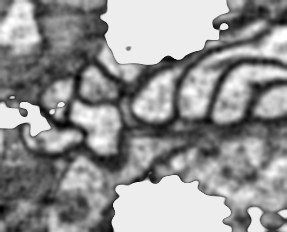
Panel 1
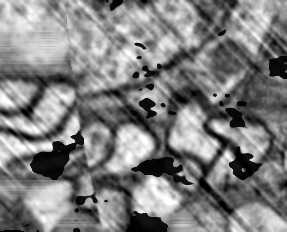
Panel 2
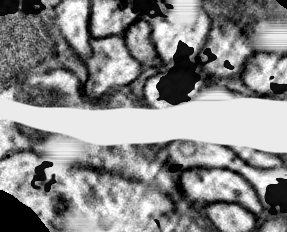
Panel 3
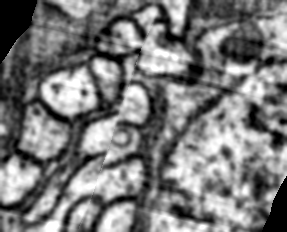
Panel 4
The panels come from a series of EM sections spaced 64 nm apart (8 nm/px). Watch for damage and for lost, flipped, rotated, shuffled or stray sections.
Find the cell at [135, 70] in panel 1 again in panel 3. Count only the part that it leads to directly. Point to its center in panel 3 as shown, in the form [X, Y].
[177, 34]

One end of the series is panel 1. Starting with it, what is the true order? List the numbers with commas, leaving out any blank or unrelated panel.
1, 2, 4, 3

